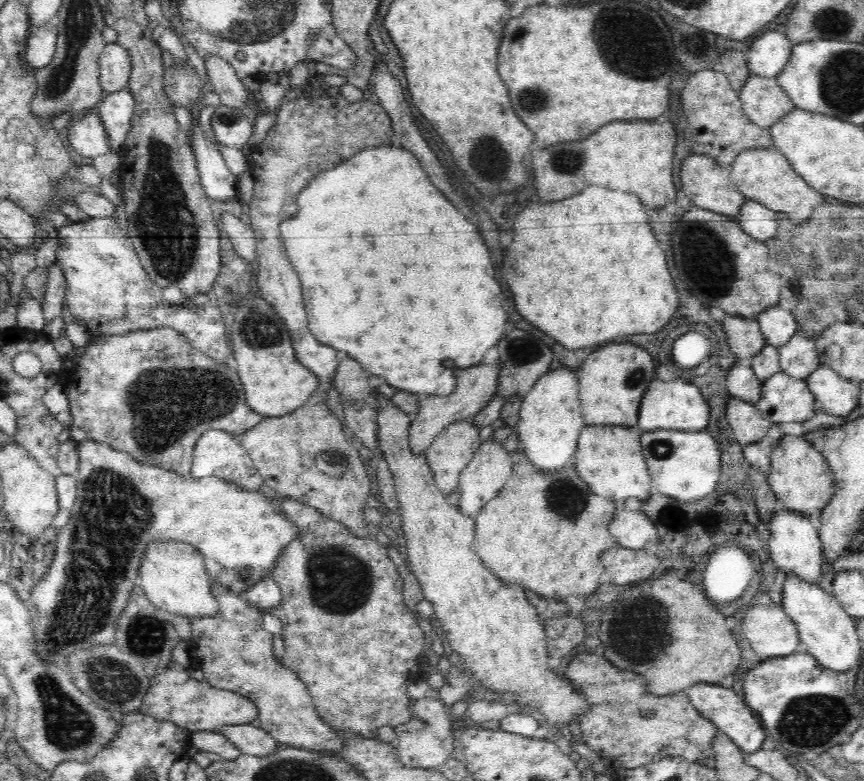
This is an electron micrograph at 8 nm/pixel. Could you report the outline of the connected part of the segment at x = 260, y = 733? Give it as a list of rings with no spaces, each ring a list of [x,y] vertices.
[[[249,723],[222,726],[220,732],[244,754],[270,756],[281,746],[261,726],[256,728]]]

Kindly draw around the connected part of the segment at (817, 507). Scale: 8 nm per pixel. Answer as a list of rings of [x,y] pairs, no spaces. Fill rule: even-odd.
[[[784,435],[771,450],[771,468],[767,475],[770,490],[784,504],[784,508],[800,512],[808,518],[819,515],[830,502],[836,484],[832,469],[824,455],[816,450],[803,436]]]

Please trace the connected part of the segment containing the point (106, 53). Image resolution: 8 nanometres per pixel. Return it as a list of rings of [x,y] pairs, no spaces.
[[[117,42],[108,43],[102,49],[98,58],[100,67],[100,84],[105,94],[120,92],[128,87],[130,70],[130,55]]]

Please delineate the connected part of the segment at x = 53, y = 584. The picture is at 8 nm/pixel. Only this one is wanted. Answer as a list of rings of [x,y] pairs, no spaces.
[[[91,439],[82,441],[77,444],[77,453],[79,456],[79,466],[77,470],[77,497],[75,503],[70,508],[70,520],[66,526],[63,526],[58,532],[55,548],[56,554],[53,556],[50,570],[30,591],[28,604],[32,611],[38,612],[38,616],[34,615],[33,633],[35,653],[37,658],[43,660],[46,664],[55,664],[56,666],[65,667],[68,658],[78,652],[87,652],[94,646],[100,644],[114,644],[116,640],[116,623],[124,615],[124,608],[128,606],[128,600],[132,596],[132,588],[138,583],[139,568],[146,552],[146,546],[150,542],[166,542],[166,540],[177,540],[178,542],[187,542],[191,544],[195,550],[201,552],[205,558],[205,565],[210,580],[224,586],[232,592],[244,594],[247,588],[256,584],[262,577],[268,577],[280,554],[280,551],[299,535],[299,528],[292,524],[280,511],[276,500],[272,503],[266,499],[269,492],[264,489],[256,490],[256,492],[248,492],[239,486],[234,486],[232,483],[226,483],[222,479],[214,476],[205,477],[202,479],[192,479],[190,476],[180,476],[172,471],[154,466],[144,466],[137,460],[134,460],[127,452],[120,452],[112,448],[108,444],[92,441]]]

